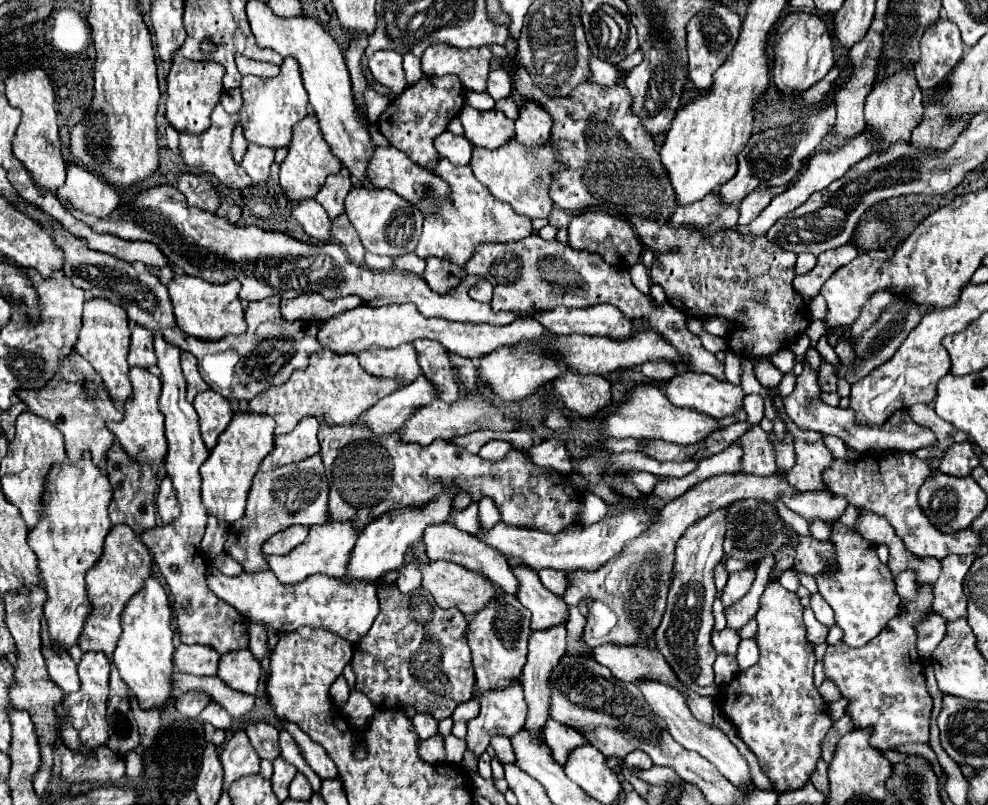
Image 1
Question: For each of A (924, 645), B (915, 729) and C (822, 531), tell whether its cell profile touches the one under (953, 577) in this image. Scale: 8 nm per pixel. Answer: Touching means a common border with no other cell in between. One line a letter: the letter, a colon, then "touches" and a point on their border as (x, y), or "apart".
A: touches (940, 616)
B: touches (932, 599)
C: apart

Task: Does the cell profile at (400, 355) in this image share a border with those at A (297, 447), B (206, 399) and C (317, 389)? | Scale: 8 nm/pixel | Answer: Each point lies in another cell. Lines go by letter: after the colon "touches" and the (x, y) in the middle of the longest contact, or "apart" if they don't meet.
A: apart
B: apart
C: touches (375, 375)

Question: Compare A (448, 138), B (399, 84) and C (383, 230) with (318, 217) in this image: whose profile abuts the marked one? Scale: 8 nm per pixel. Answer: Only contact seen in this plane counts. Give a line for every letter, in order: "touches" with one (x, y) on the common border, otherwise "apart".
A: apart
B: apart
C: apart

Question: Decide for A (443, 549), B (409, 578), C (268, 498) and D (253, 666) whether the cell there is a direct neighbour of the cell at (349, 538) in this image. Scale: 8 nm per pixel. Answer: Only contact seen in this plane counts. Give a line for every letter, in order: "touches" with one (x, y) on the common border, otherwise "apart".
A: apart
B: apart
C: touches (319, 524)
D: apart

